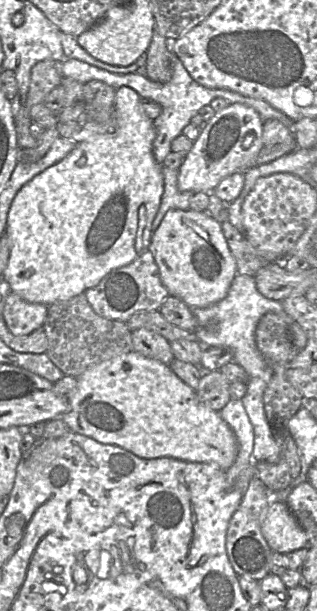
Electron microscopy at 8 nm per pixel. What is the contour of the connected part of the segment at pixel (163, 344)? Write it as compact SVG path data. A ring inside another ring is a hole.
M141 328L132 331L131 337L134 351L168 366L175 359L170 342L159 334Z

